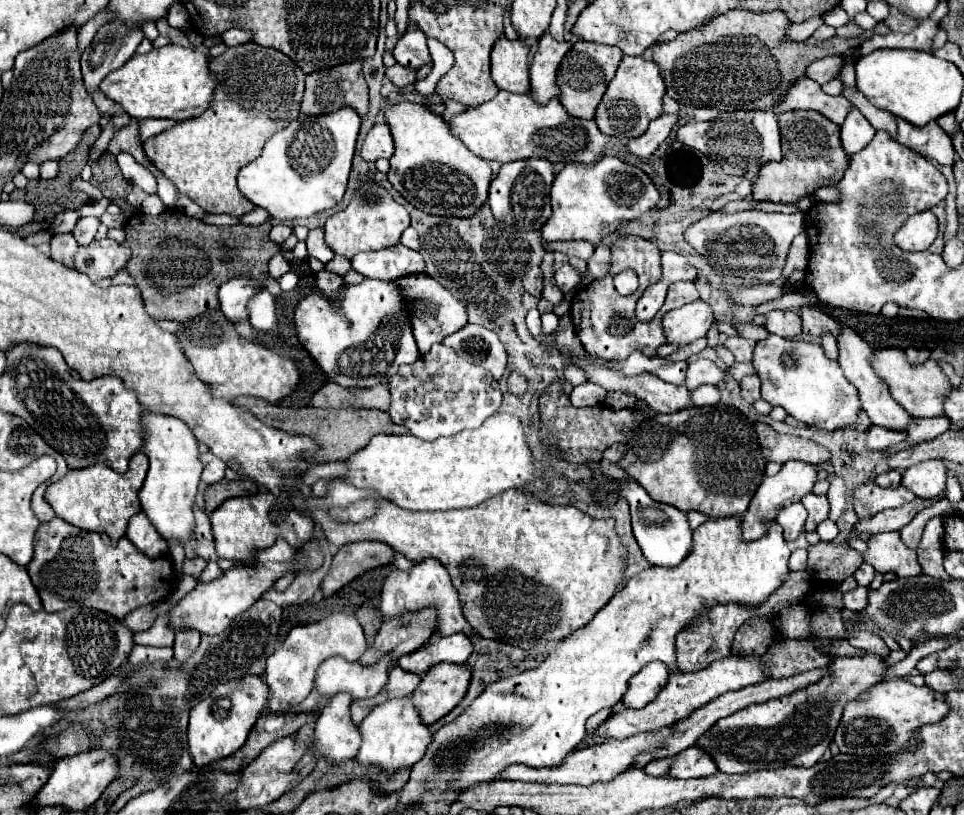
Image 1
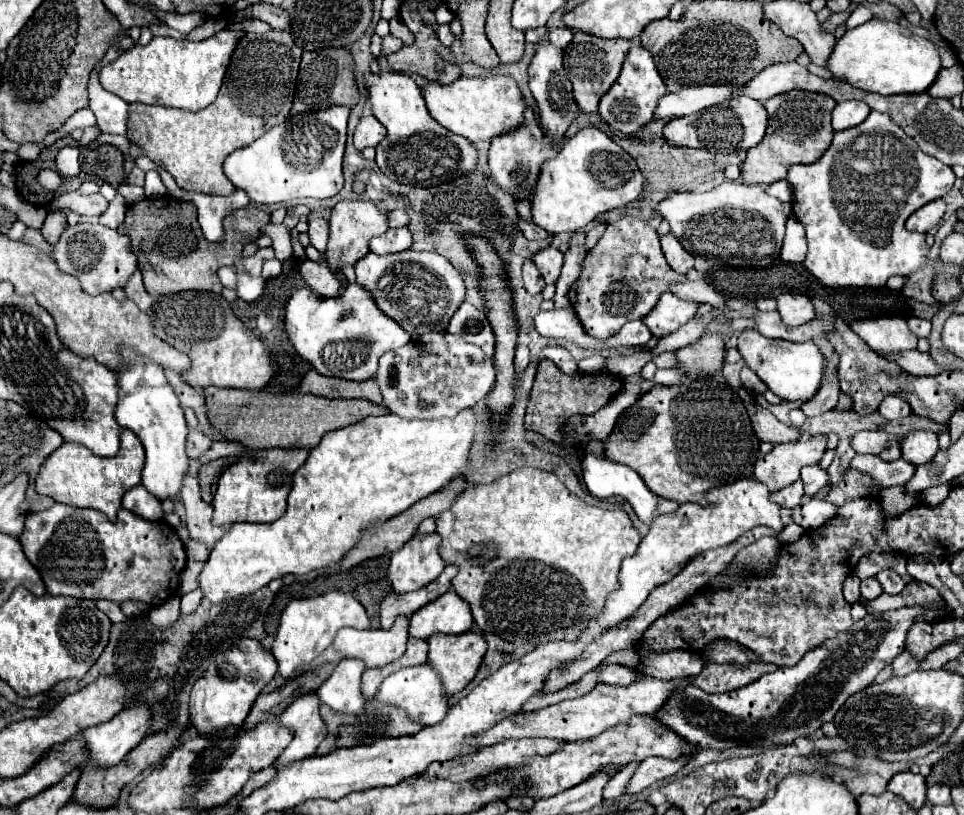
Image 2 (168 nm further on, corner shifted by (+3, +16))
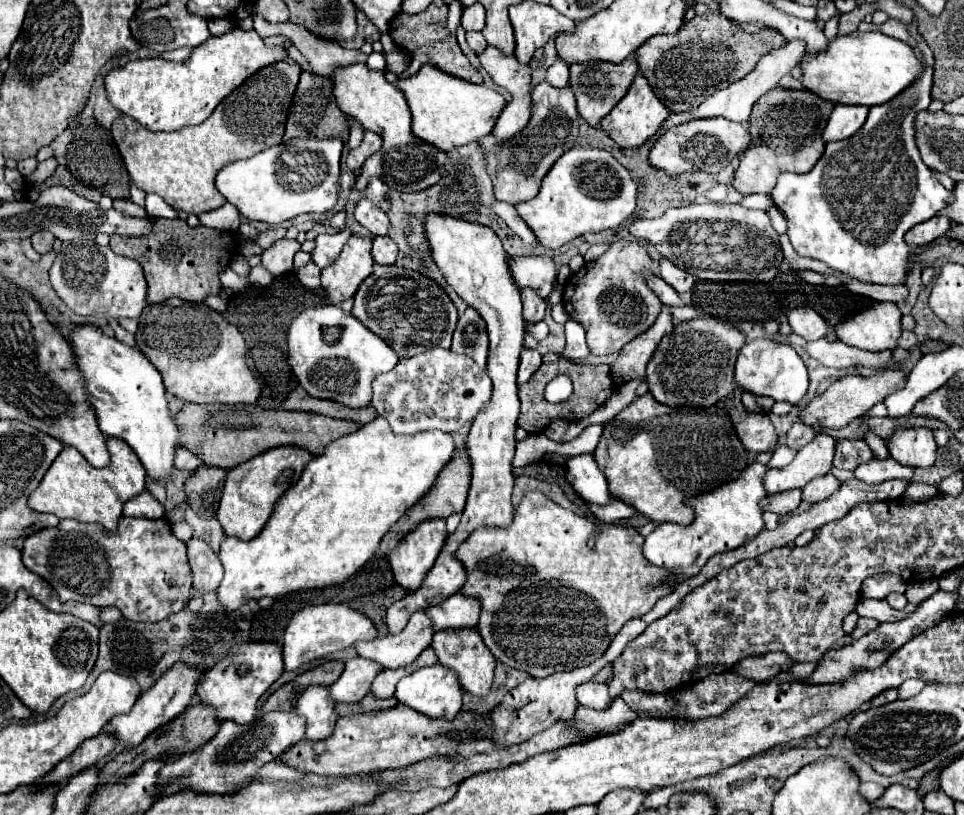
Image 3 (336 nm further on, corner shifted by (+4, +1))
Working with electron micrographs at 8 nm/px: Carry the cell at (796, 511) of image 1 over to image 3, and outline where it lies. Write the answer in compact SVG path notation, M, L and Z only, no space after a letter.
M791 489L791 491L781 491L777 495L765 495L761 499L761 509L785 515L795 511L799 503L801 503L801 489Z

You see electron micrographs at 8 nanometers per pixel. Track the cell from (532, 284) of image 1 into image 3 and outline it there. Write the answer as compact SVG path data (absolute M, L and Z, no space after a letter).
M523 289L521 291L521 301L523 301L523 319L527 323L537 323L545 317L547 303L533 289Z

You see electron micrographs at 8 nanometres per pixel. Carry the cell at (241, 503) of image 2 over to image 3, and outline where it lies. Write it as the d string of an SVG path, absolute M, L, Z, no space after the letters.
M283 445L283 447L267 449L261 455L231 469L227 475L221 505L217 511L217 517L223 525L225 535L233 535L245 541L253 539L271 517L273 503L291 487L291 483L299 481L305 465L311 459L313 455L307 449L295 447L295 445Z

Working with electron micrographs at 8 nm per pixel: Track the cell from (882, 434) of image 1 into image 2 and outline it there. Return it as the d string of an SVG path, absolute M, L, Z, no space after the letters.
M886 396L878 408L878 414L884 420L898 420L898 418L906 418L912 414L910 404L898 396Z

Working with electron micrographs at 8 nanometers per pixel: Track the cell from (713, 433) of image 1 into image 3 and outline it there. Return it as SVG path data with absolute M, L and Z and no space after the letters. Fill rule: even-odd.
M645 393L637 397L633 403L629 403L623 411L619 411L613 419L603 423L603 435L597 443L597 449L593 453L597 467L601 467L603 475L609 483L609 493L637 509L641 515L655 523L677 523L677 525L689 525L693 521L693 509L685 505L685 499L691 499L695 495L701 495L705 491L711 491L725 483L725 479L735 479L741 469L747 467L747 453L737 439L737 433L731 425L731 419L727 411L721 405L713 407L667 407L653 399L651 393ZM699 467L707 467L705 479L697 477Z

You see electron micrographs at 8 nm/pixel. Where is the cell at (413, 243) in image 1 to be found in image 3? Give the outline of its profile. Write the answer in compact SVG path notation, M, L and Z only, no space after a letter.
M361 197L355 205L355 219L369 229L373 235L387 235L389 223L387 223L387 215L367 197Z

